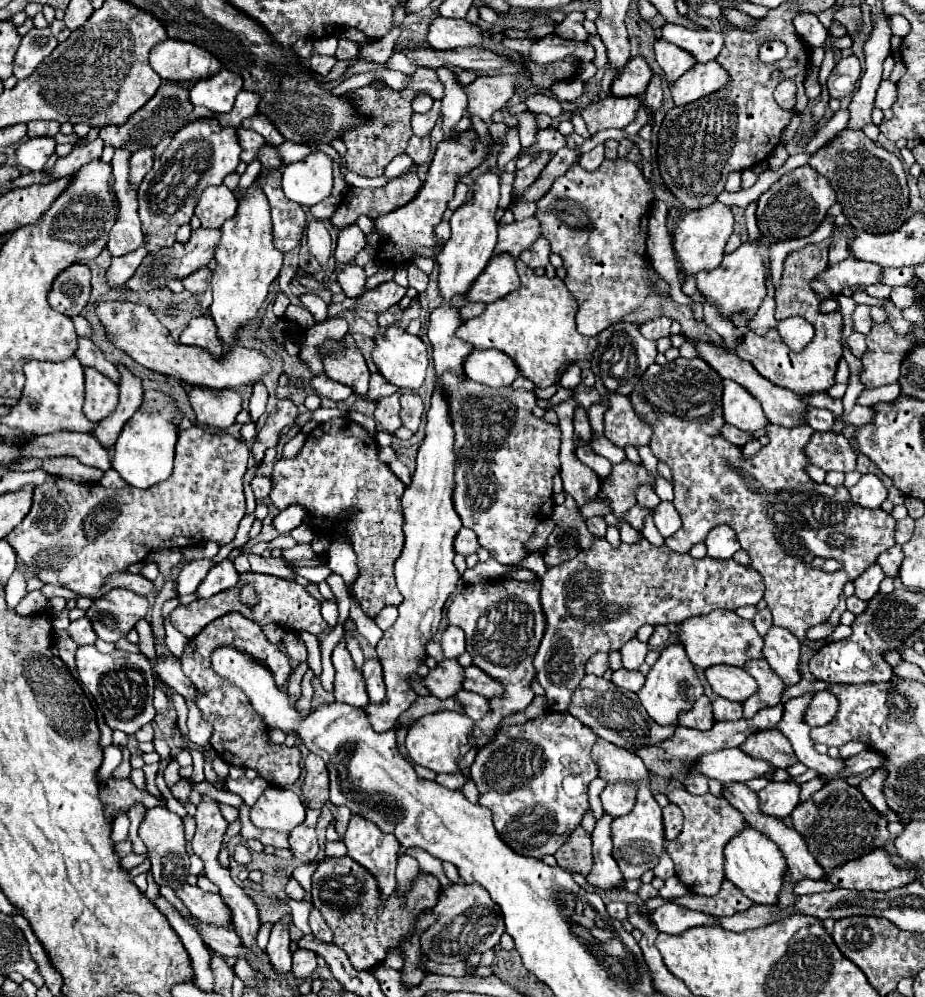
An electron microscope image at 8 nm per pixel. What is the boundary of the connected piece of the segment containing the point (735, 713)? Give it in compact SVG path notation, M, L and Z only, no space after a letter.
M718 697L712 702L713 715L716 721L739 720L743 716L743 705Z

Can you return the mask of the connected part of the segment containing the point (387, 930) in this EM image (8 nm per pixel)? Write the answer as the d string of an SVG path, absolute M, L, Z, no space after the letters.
M351 857L325 859L313 873L311 889L313 905L321 911L323 919L333 931L333 943L349 955L351 965L357 971L371 971L383 963L387 951L399 947L399 943L403 943L403 939L415 931L415 919L427 909L435 907L439 893L439 879L431 873L419 871L407 893L391 893L387 899L383 899L373 873L355 863Z

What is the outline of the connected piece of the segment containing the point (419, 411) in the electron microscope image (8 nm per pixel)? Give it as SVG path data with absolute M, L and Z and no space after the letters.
M403 393L401 395L401 413L399 415L401 415L403 425L415 433L419 423L421 423L421 415L423 415L423 403L421 403L419 395Z

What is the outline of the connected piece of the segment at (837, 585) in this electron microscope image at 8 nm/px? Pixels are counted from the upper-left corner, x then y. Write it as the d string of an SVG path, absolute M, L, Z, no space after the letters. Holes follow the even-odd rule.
M679 357L675 361L669 361L667 365L649 365L635 389L631 391L633 395L629 395L635 413L653 429L653 455L659 461L667 463L673 473L673 505L681 513L683 527L673 537L667 537L665 545L671 551L689 553L689 549L695 543L705 541L707 533L713 527L729 525L737 533L741 547L749 553L751 565L763 575L765 603L773 613L773 623L793 631L803 645L807 643L811 649L819 649L823 641L807 641L807 629L825 623L839 603L843 585L847 581L855 581L869 565L877 561L881 551L895 545L897 521L883 509L867 509L859 507L857 503L851 503L851 497L845 487L819 485L807 475L805 467L809 465L809 457L805 455L805 445L813 435L813 429L809 425L787 429L769 423L769 445L765 445L763 451L759 451L751 459L743 459L741 449L721 435L721 427L725 425L721 391L723 379L715 373L713 367L707 365L707 361L703 361L701 357ZM825 559L835 559L839 563L837 571L823 571L825 563L821 561Z

